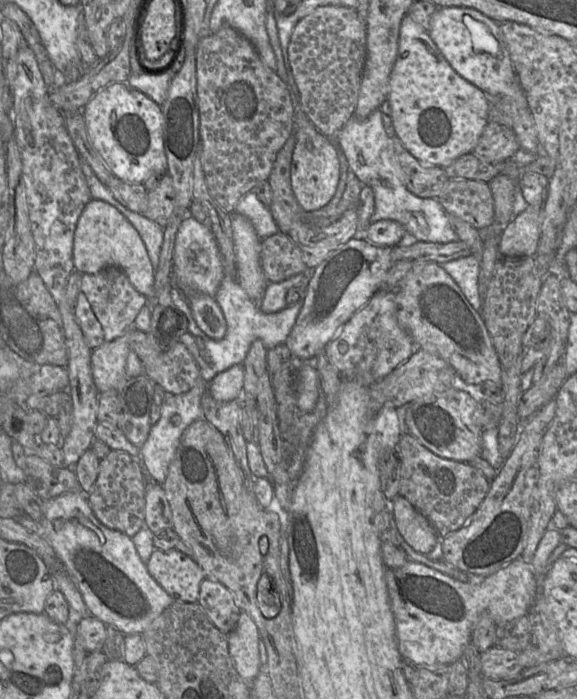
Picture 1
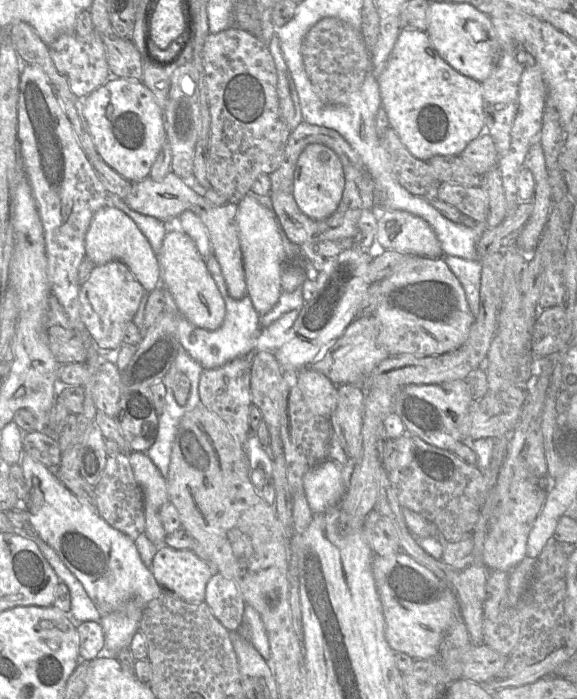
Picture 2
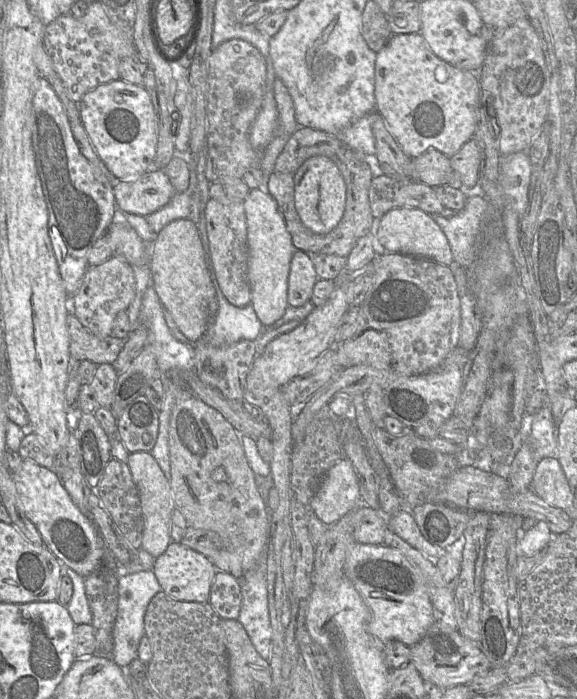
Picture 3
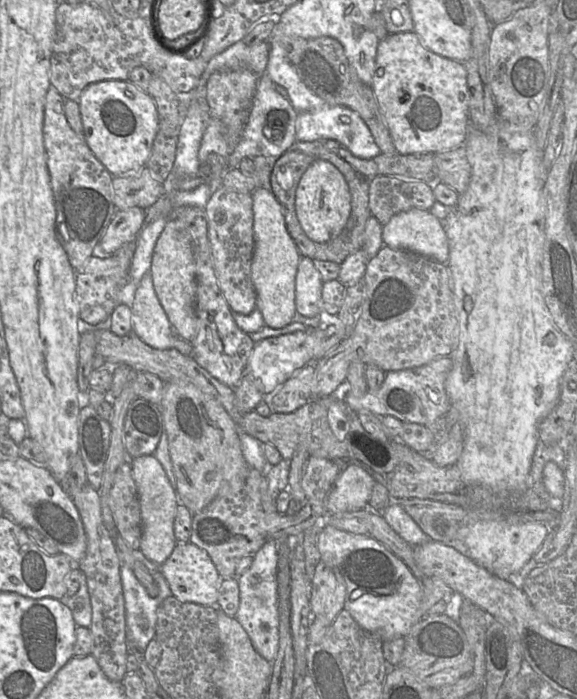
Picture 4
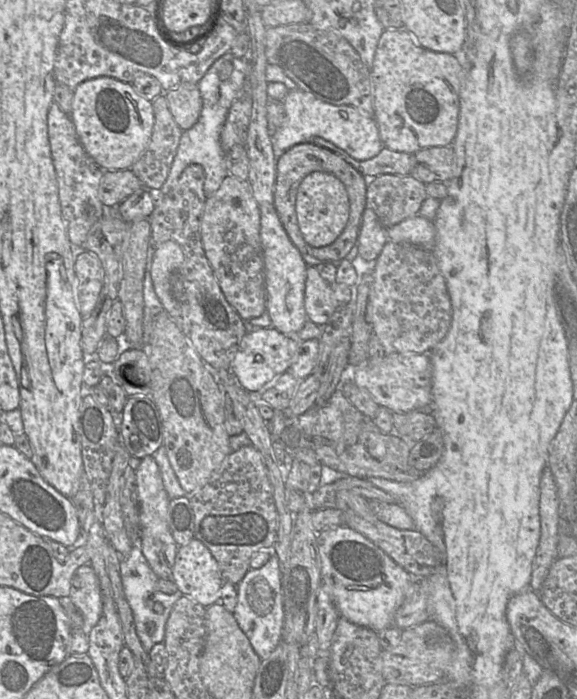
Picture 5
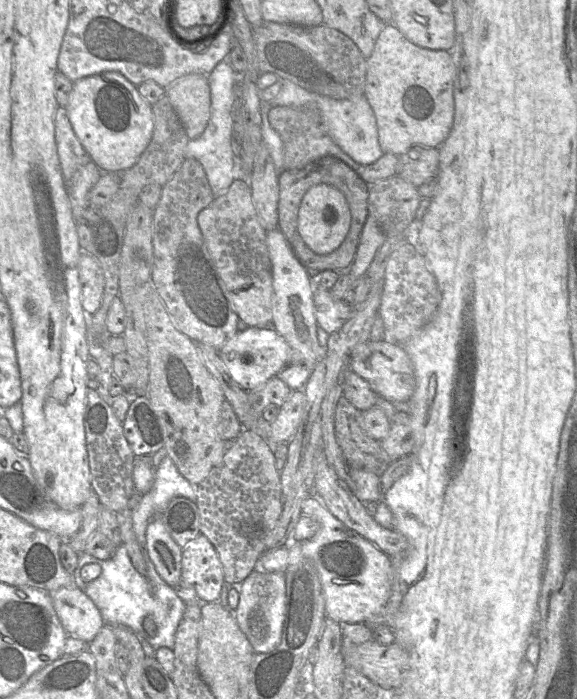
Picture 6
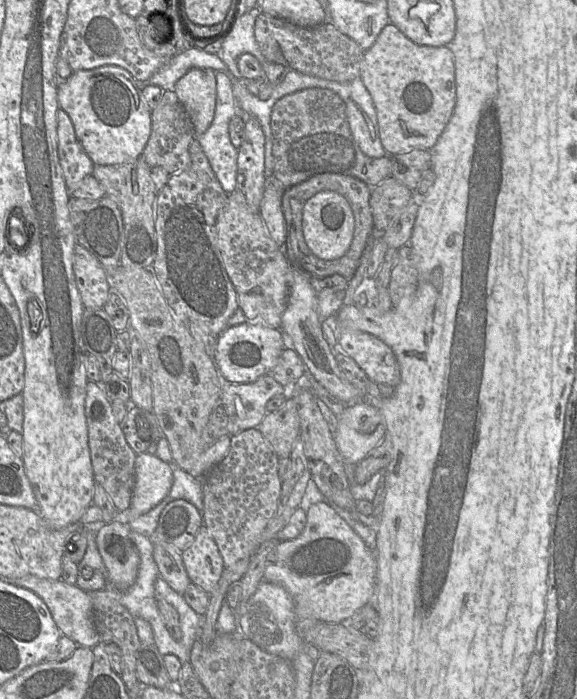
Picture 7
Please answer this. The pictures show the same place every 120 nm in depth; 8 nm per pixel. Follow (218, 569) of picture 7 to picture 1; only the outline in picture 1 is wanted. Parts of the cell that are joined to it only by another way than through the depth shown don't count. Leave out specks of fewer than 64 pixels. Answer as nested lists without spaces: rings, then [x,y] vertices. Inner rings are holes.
[[[155,549],[146,567],[175,601],[198,603],[200,586],[206,575],[194,559],[176,549]]]

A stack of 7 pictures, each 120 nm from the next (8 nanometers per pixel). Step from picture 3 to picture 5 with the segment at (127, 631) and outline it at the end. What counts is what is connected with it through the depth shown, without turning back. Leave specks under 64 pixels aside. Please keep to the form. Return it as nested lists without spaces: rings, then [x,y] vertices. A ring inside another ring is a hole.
[[[140,542],[133,543],[133,547],[127,555],[121,555],[120,575],[124,594],[133,614],[136,633],[144,650],[148,653],[156,643],[163,643],[167,619],[173,605],[182,594],[179,591],[166,594],[157,590],[159,577],[154,573],[144,557]],[[147,622],[155,624],[155,631],[152,635],[147,634]]]

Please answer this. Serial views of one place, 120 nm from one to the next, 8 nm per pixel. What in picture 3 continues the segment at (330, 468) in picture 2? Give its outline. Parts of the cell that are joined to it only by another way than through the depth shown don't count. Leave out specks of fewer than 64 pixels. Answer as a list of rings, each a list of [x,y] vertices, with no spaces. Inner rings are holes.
[[[342,459],[326,473],[311,506],[318,519],[333,525],[360,501],[360,487],[353,465]]]

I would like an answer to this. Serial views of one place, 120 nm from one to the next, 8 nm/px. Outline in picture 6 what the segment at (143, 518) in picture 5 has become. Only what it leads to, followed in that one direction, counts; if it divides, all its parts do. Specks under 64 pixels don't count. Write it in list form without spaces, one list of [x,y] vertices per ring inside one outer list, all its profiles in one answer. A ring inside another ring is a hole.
[[[161,515],[147,526],[145,550],[162,580],[170,586],[181,580],[182,548],[170,536]]]

